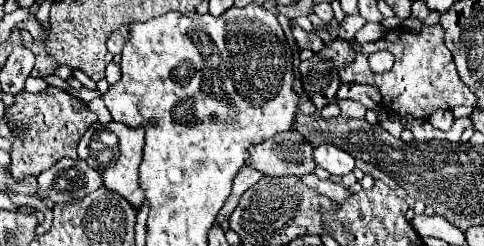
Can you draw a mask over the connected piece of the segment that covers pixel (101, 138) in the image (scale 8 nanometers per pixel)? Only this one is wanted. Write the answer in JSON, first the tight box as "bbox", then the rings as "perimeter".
{"bbox":[77,122,145,210],"perimeter":[[[109,122],[109,124],[93,124],[85,136],[81,138],[77,146],[77,154],[81,160],[85,160],[93,170],[101,172],[103,176],[103,186],[107,190],[113,190],[121,198],[125,198],[129,204],[133,204],[135,210],[139,210],[145,202],[145,196],[139,186],[139,164],[143,156],[143,146],[145,146],[145,128],[129,128],[119,122]]]}

